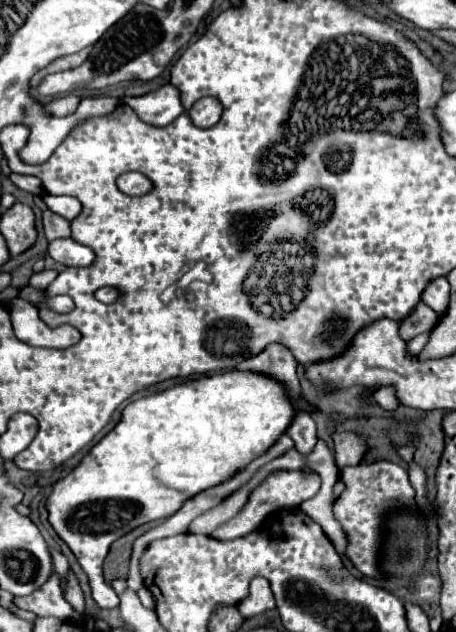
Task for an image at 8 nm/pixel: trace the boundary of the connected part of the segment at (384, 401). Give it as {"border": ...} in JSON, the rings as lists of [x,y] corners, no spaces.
{"border":[[[392,386],[379,389],[374,393],[374,398],[385,411],[392,412],[400,405],[395,397],[395,390]]]}

